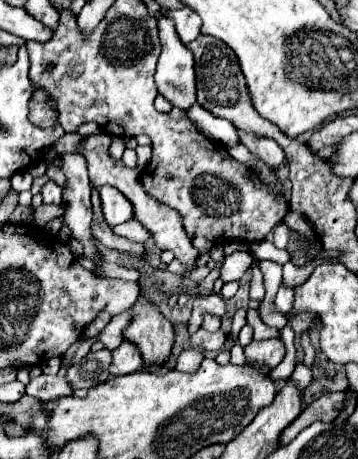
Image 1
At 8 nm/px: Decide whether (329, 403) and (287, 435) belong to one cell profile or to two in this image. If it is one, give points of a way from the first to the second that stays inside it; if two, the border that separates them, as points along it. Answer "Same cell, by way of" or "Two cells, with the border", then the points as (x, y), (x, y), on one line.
Same cell, by way of (309, 415)

